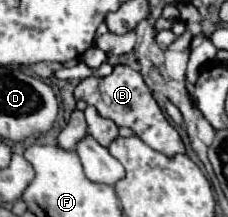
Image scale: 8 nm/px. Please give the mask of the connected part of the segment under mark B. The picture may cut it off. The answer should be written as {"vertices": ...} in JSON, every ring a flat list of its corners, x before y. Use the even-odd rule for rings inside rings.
{"vertices":[[117,65,109,77,91,75,83,79,75,87,75,99,85,101,87,105,93,105,101,117,111,119,117,127,133,129,143,143,147,143,155,151,161,151,167,157,185,153,185,143,181,141,179,133,171,127,171,123,165,119,161,107,157,105,149,87,145,85,141,73,131,69,129,65]]}

